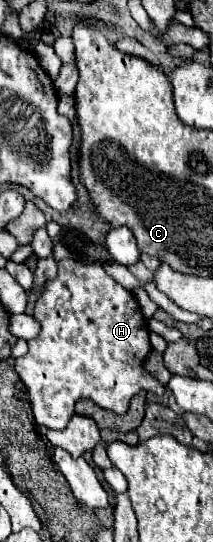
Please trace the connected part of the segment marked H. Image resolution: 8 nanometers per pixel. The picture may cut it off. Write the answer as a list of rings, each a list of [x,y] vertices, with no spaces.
[[[74,260],[58,262],[58,276],[48,280],[44,292],[40,294],[34,318],[40,320],[40,334],[28,340],[28,354],[16,358],[16,372],[28,388],[32,412],[36,424],[44,424],[46,428],[62,430],[66,428],[70,416],[74,414],[74,404],[80,398],[90,398],[98,406],[112,410],[116,414],[124,414],[130,398],[140,390],[150,390],[154,394],[162,394],[164,386],[150,374],[146,374],[142,362],[150,352],[148,342],[148,326],[140,312],[140,306],[134,294],[122,288],[112,276],[104,272],[98,264],[82,264]]]

